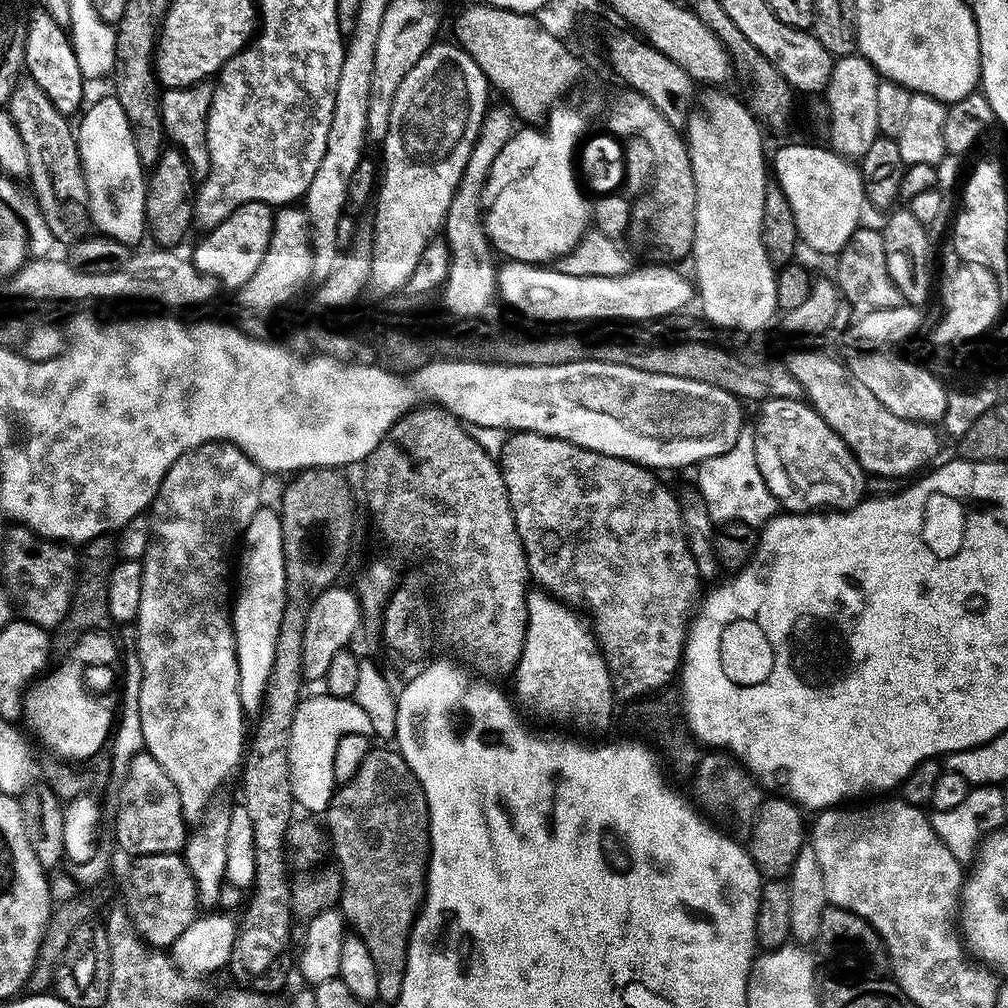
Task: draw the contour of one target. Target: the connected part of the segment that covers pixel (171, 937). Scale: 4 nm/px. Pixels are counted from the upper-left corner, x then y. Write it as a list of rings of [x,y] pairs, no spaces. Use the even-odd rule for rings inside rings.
[[[181,853],[142,856],[133,864],[124,888],[124,907],[128,916],[145,943],[161,950],[171,949],[200,916],[193,874]]]

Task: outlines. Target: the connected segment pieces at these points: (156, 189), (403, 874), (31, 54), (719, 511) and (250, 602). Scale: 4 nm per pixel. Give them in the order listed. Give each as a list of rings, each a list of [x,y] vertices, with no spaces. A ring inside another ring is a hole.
[[[165,150],[160,156],[156,167],[151,169],[148,181],[148,232],[157,240],[164,250],[179,249],[179,244],[191,234],[196,224],[196,194],[198,181],[192,175],[192,167],[188,159],[179,150]]]
[[[380,748],[369,751],[366,762],[360,767],[359,774],[354,777],[349,784],[343,785],[337,791],[333,798],[331,806],[326,813],[327,835],[330,837],[330,844],[336,847],[336,860],[342,878],[344,879],[344,897],[339,902],[343,915],[347,917],[356,927],[355,935],[366,944],[366,949],[370,952],[370,957],[374,960],[374,966],[377,967],[378,986],[380,987],[381,1001],[388,1003],[388,1006],[394,1006],[400,1000],[402,994],[402,982],[406,978],[406,966],[408,965],[408,947],[410,946],[410,938],[412,931],[416,925],[416,919],[420,916],[420,910],[424,906],[424,898],[428,894],[428,864],[432,860],[432,827],[430,826],[430,814],[428,813],[428,799],[424,793],[424,788],[418,782],[418,778],[410,770],[410,766],[404,761],[404,757],[399,751],[388,748]]]
[[[37,10],[33,16],[31,13],[28,20],[24,66],[27,75],[42,88],[43,93],[64,117],[72,118],[80,107],[85,107],[83,96],[85,79],[82,66],[78,66],[76,51],[72,49],[65,25],[60,24],[43,10]]]
[[[751,431],[740,433],[738,442],[724,456],[710,458],[699,465],[700,484],[698,491],[709,507],[717,526],[743,526],[753,530],[763,529],[765,524],[781,515],[781,506],[767,486],[766,478],[758,466],[755,453],[755,438]]]
[[[261,507],[254,522],[248,527],[246,544],[248,540],[249,552],[244,556],[244,585],[239,585],[238,595],[234,600],[234,623],[236,625],[236,653],[240,663],[240,693],[242,702],[255,700],[264,702],[268,693],[268,683],[274,670],[278,638],[282,630],[282,618],[288,605],[286,594],[286,554],[284,553],[284,521],[279,511]]]

